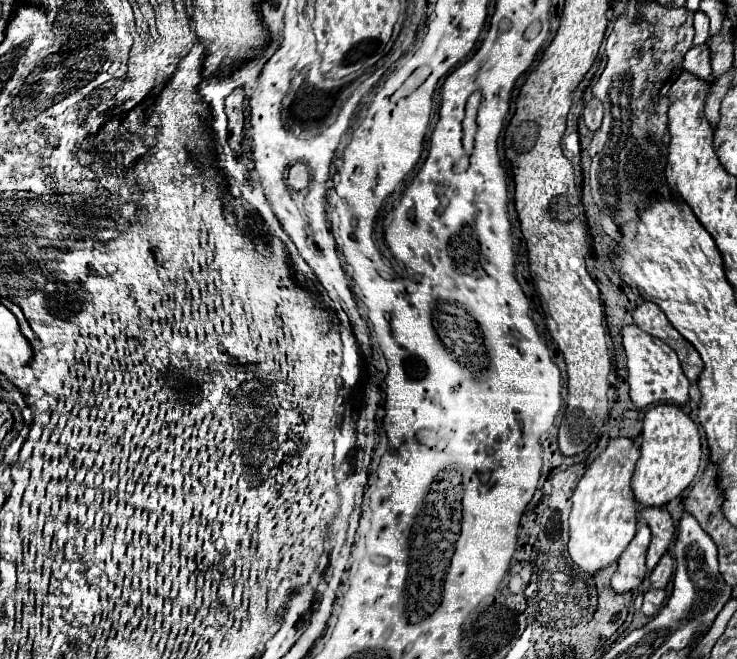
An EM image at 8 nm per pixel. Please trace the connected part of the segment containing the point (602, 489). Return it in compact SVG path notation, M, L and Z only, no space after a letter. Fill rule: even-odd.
M612 440L608 448L586 468L574 490L568 554L572 556L574 564L588 574L596 574L598 570L616 562L636 534L636 500L630 484L638 456L640 450L632 440Z

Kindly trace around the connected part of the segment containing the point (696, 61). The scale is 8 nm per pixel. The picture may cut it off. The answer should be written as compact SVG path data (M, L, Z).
M708 42L692 46L684 58L684 70L694 72L702 80L710 80L710 46Z

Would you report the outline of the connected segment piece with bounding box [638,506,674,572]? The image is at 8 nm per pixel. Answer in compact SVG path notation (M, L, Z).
M640 506L638 514L652 530L652 540L650 540L650 548L648 548L648 556L646 556L648 572L652 572L656 562L662 558L662 554L670 546L670 540L674 536L674 522L664 506L660 506L660 508Z

